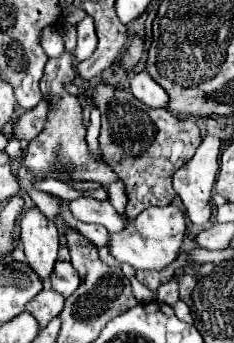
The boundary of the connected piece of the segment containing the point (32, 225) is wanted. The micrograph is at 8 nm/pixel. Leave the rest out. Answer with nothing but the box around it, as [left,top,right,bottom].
[21,208,59,282]

